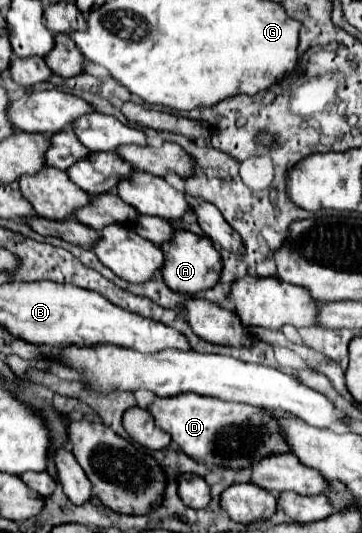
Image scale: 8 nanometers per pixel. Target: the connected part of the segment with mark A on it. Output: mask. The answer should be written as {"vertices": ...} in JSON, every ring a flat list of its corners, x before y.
{"vertices":[[175,230,175,236,169,244,163,244,161,250,165,252,165,268,163,278,165,284,179,294,197,294,201,290,209,290,217,284,223,270,223,260,215,244,207,236,197,236,185,230]]}

